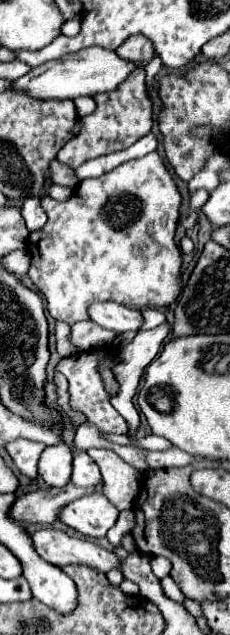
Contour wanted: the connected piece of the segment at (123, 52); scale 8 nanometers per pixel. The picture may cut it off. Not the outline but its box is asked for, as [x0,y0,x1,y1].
[115,35,155,65]

